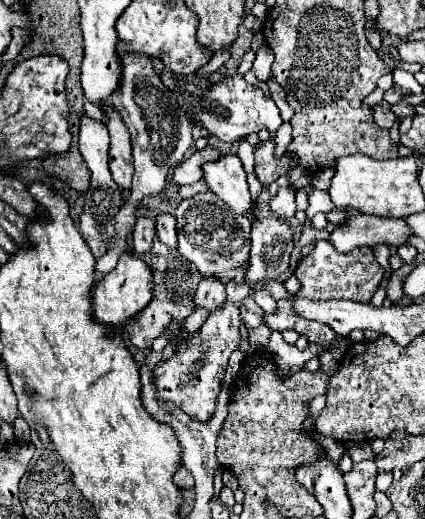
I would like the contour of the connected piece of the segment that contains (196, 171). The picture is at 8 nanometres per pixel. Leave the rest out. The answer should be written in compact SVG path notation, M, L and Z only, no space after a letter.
M205 147L197 153L193 153L189 159L185 159L181 165L177 165L177 169L171 175L171 181L175 185L191 185L195 181L199 181L203 177L201 173L201 165L207 161L217 161L221 157L221 153L215 147Z

